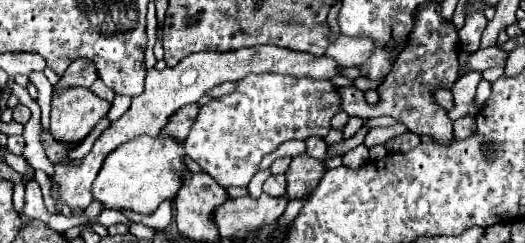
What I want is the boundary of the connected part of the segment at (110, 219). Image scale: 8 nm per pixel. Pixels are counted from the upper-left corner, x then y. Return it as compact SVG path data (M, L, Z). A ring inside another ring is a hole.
M105 209L101 212L99 216L97 216L92 220L89 220L88 224L100 223L105 227L109 227L110 225L118 224L118 223L129 226L131 222L132 221L128 219L125 215L123 215L121 212L116 210Z

